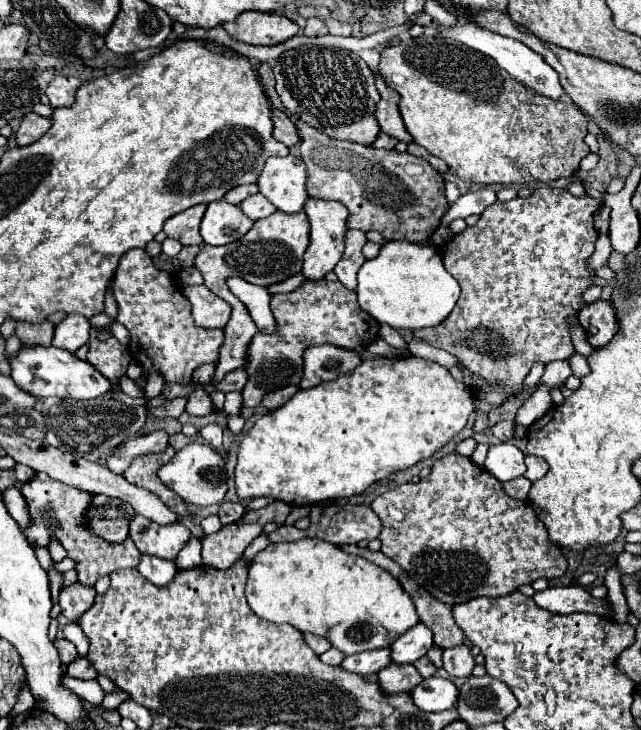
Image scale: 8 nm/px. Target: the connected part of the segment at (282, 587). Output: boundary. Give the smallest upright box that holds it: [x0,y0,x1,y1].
[246,538,418,654]

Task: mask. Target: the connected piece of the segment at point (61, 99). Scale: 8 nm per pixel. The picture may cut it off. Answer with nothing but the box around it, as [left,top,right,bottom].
[46,76,80,108]

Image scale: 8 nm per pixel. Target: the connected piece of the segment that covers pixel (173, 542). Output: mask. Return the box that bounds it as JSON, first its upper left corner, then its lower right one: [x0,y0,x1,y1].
[130,514,190,560]

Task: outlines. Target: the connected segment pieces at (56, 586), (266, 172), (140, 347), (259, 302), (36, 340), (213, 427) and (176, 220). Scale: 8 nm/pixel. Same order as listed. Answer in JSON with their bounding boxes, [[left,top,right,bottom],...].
[[50,568,62,602],[258,158,310,212],[112,250,224,386],[226,278,278,334],[16,322,54,346],[200,424,226,456],[164,206,206,246]]

